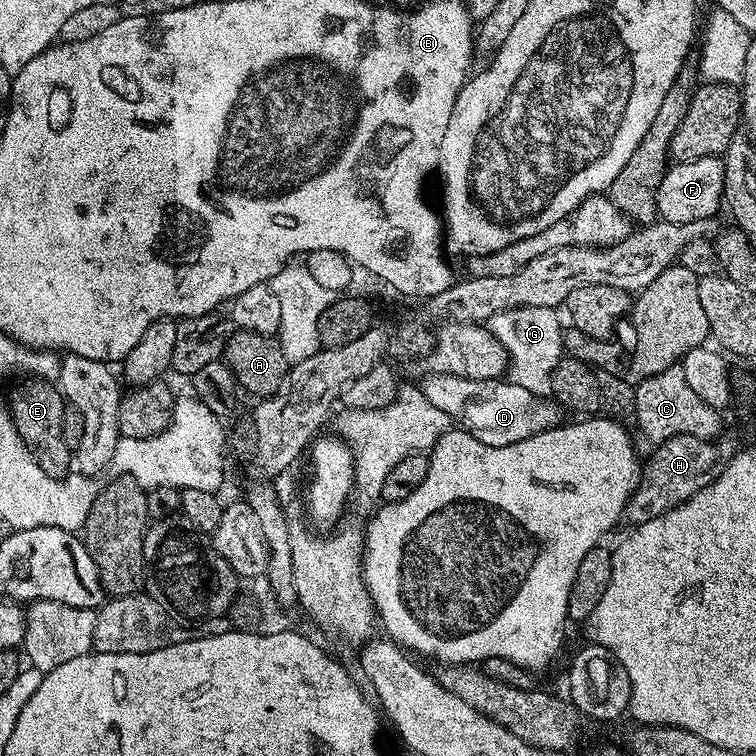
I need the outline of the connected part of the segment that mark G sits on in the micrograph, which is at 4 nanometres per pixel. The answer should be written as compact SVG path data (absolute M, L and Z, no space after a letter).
M526 306L496 312L488 321L488 329L503 344L509 357L508 376L511 383L522 386L539 396L548 396L552 390L555 366L563 359L563 329L559 311L552 307Z

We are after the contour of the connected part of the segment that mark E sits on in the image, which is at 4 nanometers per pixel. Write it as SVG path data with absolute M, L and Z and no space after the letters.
M28 378L12 392L10 411L12 421L27 448L32 450L32 457L46 470L46 474L63 477L69 471L74 460L73 449L66 446L62 439L62 414L66 401L57 385L43 378Z

